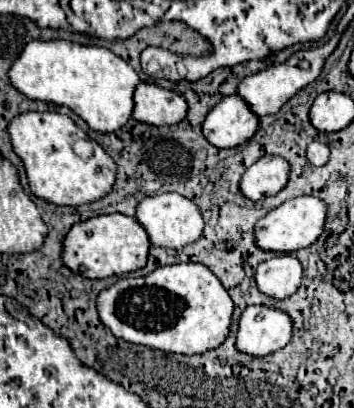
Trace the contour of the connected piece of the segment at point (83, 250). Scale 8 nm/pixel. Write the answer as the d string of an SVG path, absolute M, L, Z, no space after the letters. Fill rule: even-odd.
M110 213L110 215L96 215L86 221L76 223L66 239L62 241L62 263L82 277L88 279L102 279L112 275L130 273L136 269L142 269L148 257L148 235L144 227L122 213Z

